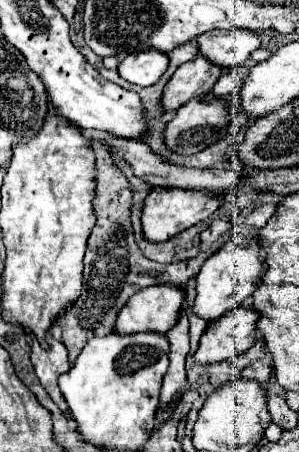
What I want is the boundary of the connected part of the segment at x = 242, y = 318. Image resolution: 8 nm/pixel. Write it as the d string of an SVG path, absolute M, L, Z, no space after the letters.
M240 305L236 311L228 311L224 319L210 323L200 337L198 351L194 353L196 363L212 365L246 353L254 345L256 319L258 315L254 309L244 309Z

